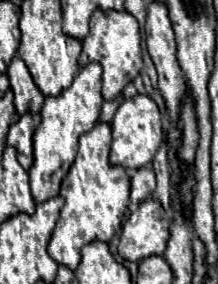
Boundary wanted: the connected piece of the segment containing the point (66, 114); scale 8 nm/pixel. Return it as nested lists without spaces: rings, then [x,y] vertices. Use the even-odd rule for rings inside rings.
[[[87,64],[73,78],[73,84],[59,96],[47,96],[41,110],[41,124],[33,136],[33,166],[29,170],[31,194],[37,204],[47,202],[59,194],[61,180],[67,176],[77,156],[79,136],[89,132],[101,114],[101,66]]]

